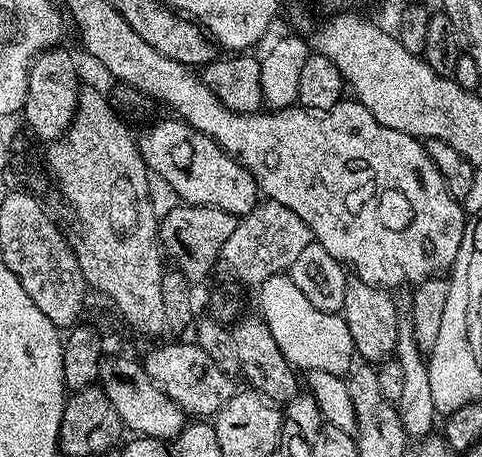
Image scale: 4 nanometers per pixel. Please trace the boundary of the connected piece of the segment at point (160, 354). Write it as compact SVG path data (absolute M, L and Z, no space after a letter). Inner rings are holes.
M193 340L159 347L143 358L143 365L153 383L167 392L167 396L175 400L175 404L179 404L189 416L216 416L223 404L227 404L227 400L231 400L235 393L234 379L223 372Z

